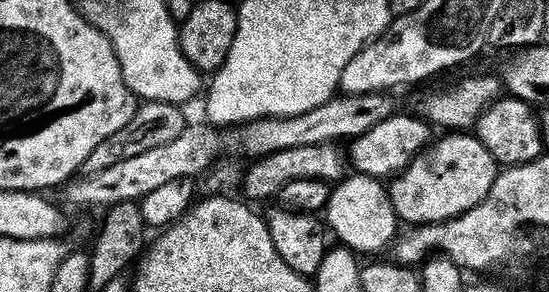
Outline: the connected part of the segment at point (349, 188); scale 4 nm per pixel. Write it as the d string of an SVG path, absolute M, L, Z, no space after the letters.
M349 174L332 187L326 208L327 226L337 235L339 242L361 256L389 246L398 234L396 210L383 182L369 175Z

